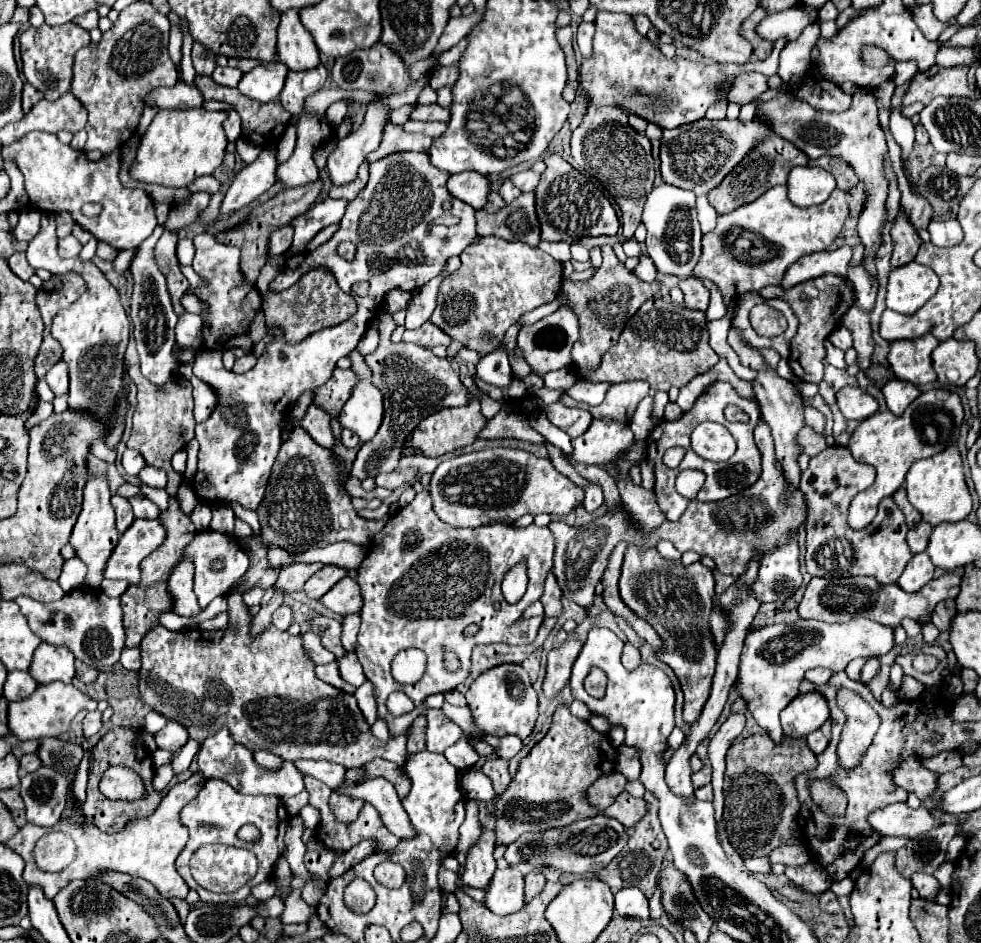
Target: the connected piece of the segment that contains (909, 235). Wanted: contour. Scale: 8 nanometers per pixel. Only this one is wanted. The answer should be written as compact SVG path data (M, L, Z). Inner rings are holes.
M899 211L897 217L893 219L891 239L893 239L893 255L891 255L893 267L901 267L901 265L911 263L915 259L919 245L923 243L915 225L909 221L907 213L903 213L903 211Z

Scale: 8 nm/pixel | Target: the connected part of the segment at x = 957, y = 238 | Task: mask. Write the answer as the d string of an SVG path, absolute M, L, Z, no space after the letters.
M933 221L929 225L931 243L937 247L955 247L963 241L963 229L959 221Z

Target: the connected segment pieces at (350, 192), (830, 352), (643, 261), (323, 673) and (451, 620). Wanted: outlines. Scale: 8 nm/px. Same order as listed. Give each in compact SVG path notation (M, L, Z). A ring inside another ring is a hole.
M365 161L365 163L359 167L359 175L357 175L355 181L351 181L351 183L347 183L347 185L343 185L343 187L331 187L331 195L329 195L329 197L353 201L353 199L359 195L359 191L365 187L365 183L367 183L367 177L369 177L367 167L369 167L369 163Z
M825 339L825 349L827 349L827 361L829 361L831 365L835 365L835 367L839 367L839 369L845 369L845 367L847 367L847 363L845 363L845 359L843 359L843 351L837 349L829 339Z
M641 255L641 257L639 257L639 263L637 263L637 267L635 267L633 273L635 273L639 279L643 279L643 281L653 281L653 279L657 277L657 269L655 269L653 261L651 261L647 255Z
M337 663L317 665L317 667L315 667L315 675L317 675L321 681L325 681L325 683L329 683L329 685L333 685L333 687L345 691L345 693L355 693L355 687L351 687L349 683L345 683L345 681L339 677Z
M417 495L407 507L401 507L393 515L393 519L387 521L387 525L373 537L369 555L361 563L359 573L357 573L357 581L361 587L361 595L363 595L361 629L357 635L357 657L363 665L363 673L365 673L367 681L373 683L373 695L377 701L377 717L387 721L389 731L393 735L403 735L407 731L407 727L413 723L413 719L417 715L425 713L427 715L427 749L429 751L443 753L447 747L451 747L461 737L461 727L455 725L441 709L425 707L425 699L427 699L427 695L445 693L449 689L455 689L467 677L469 657L471 657L471 649L475 645L479 645L479 643L527 645L527 643L535 641L539 625L543 621L541 617L527 619L527 621L519 623L517 627L513 627L513 625L521 617L521 613L527 609L527 605L541 597L543 581L545 581L549 569L553 567L553 553L555 553L555 537L549 531L549 527L529 525L525 529L517 529L513 525L483 525L483 527L475 527L475 529L455 529L455 527L443 523L435 515L429 495ZM519 563L527 565L529 583L527 583L527 593L523 595L523 599L519 603L511 605L505 601L505 597L501 593L501 571L505 577L505 573ZM495 603L499 603L501 609L495 609L493 607ZM469 623L479 623L481 629L473 637L463 637L463 627ZM405 647L417 647L427 655L425 675L413 685L397 683L391 675L391 661L395 659L395 653L399 653ZM447 651L453 651L457 655L457 659L461 663L457 671L449 671L445 667ZM395 689L405 691L411 697L411 701L415 703L415 709L403 717L393 717L385 709L385 699Z

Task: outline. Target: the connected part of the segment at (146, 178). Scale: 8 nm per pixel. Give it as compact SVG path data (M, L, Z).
M165 109L155 115L141 145L137 157L129 167L135 181L155 183L163 187L187 187L201 175L211 175L221 163L227 147L227 137L221 127L225 121L225 111L205 111L205 109Z

